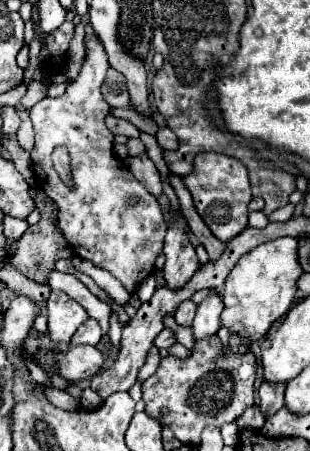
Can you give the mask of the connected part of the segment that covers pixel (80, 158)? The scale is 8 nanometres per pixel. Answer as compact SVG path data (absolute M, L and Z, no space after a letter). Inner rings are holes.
M95 35L85 41L85 63L77 79L67 83L67 91L61 97L45 97L33 105L29 113L35 131L31 159L41 189L59 207L59 227L75 255L109 271L129 293L133 293L141 281L153 273L155 259L163 251L165 219L157 199L139 185L125 163L121 171L117 157L113 155L113 133L109 133L105 125L105 117L111 113L111 107L101 95L101 83L107 69L107 53L101 39ZM57 145L65 145L69 149L75 179L73 191L63 185L51 167L51 149ZM131 195L139 197L135 207L127 205Z

